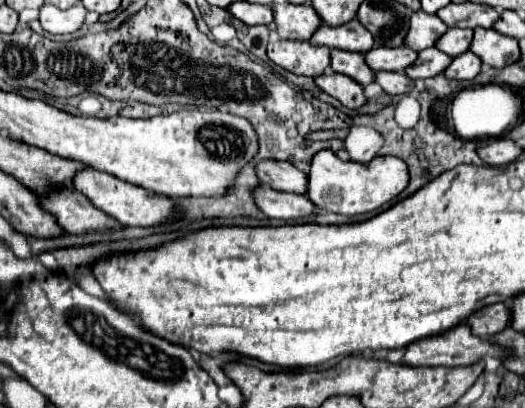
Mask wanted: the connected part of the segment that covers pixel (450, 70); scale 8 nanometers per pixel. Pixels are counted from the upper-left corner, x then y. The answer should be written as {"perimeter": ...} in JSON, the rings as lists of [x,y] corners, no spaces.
{"perimeter":[[[464,52],[456,58],[452,58],[450,66],[444,70],[446,78],[456,78],[456,80],[472,80],[480,72],[482,60],[474,52]]]}

